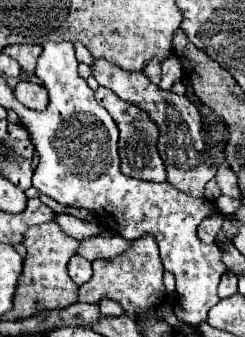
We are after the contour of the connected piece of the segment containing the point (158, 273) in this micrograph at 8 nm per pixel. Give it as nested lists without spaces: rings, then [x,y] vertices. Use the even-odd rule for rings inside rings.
[[[141,236],[131,244],[129,250],[125,250],[113,260],[95,262],[95,276],[87,284],[79,286],[79,302],[99,304],[103,298],[119,302],[125,314],[131,316],[157,310],[165,304],[167,290],[163,286],[163,264],[159,260],[159,250],[153,236]]]

